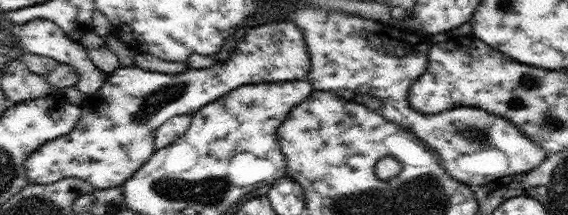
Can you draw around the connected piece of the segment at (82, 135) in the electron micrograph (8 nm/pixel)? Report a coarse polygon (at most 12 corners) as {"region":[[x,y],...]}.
{"region":[[291,22],[180,74],[117,68],[78,124],[25,160],[30,182],[123,185],[169,118],[245,84],[306,79]]}

